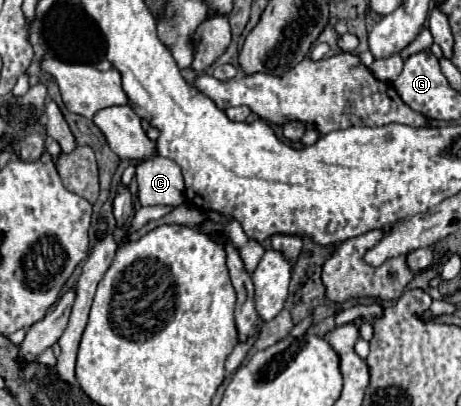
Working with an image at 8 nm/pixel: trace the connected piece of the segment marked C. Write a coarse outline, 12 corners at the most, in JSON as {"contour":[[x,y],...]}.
{"contour":[[167,157],[137,163],[141,205],[181,205],[183,177]]}

